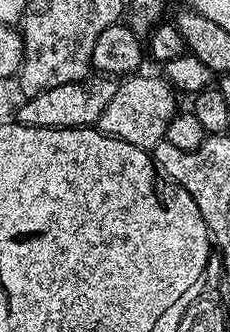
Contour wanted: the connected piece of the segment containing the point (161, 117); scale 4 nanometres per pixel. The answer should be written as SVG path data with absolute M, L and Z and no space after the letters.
M138 72L118 85L115 96L111 96L111 104L103 108L95 126L107 136L118 138L127 144L135 144L135 148L152 151L155 144L165 141L167 124L171 124L173 115L179 110L179 98L164 77L152 78L145 73Z

